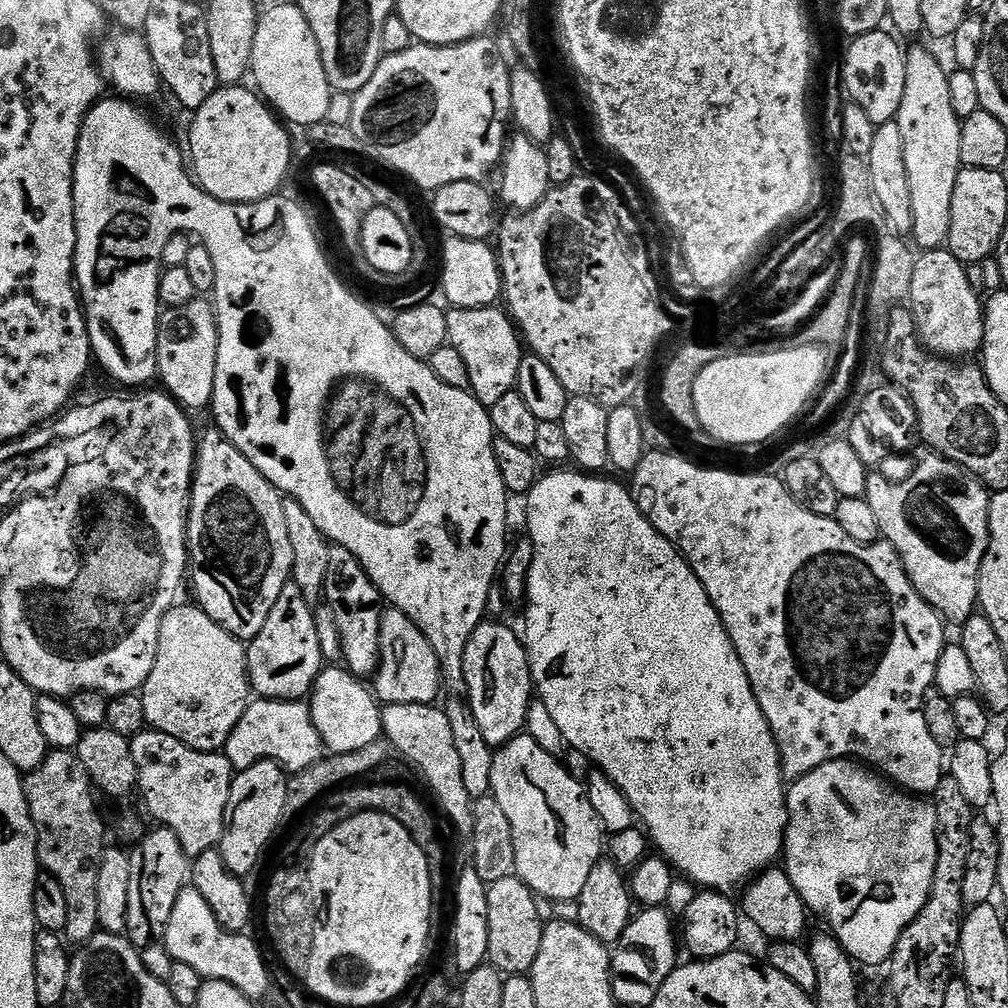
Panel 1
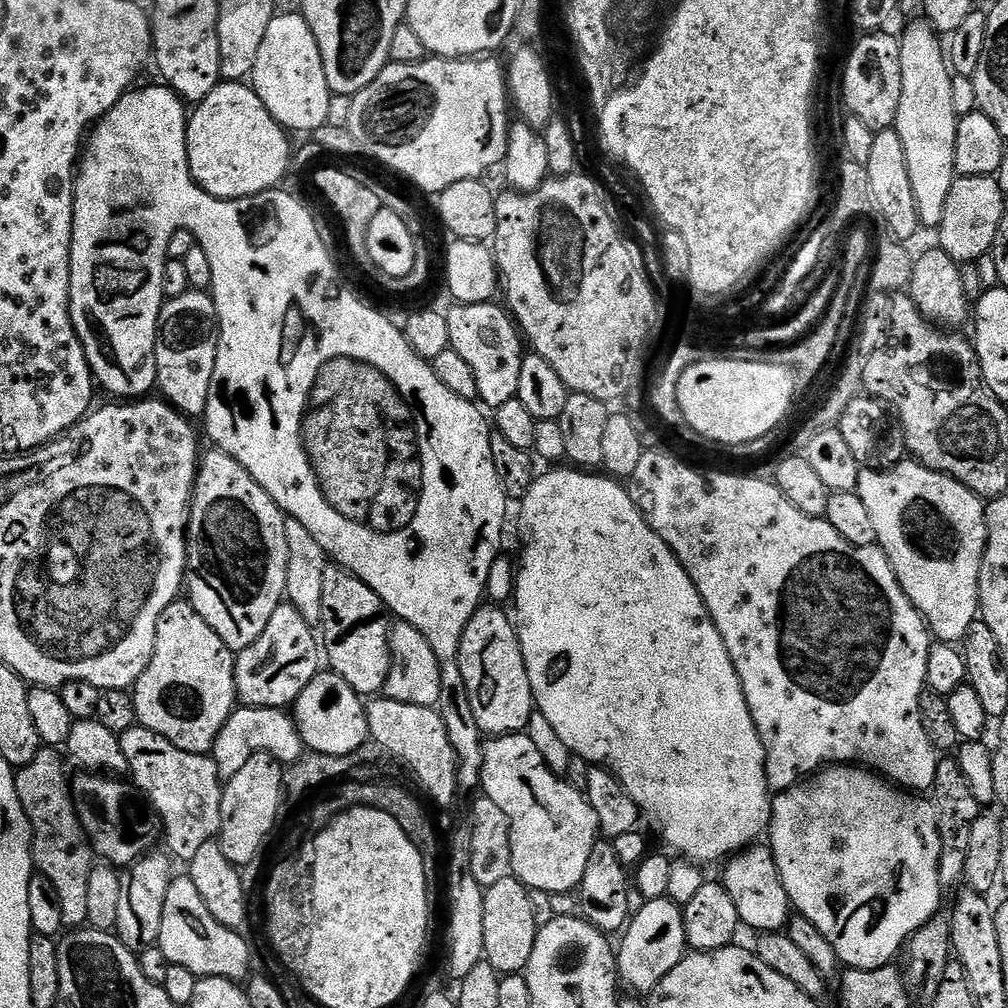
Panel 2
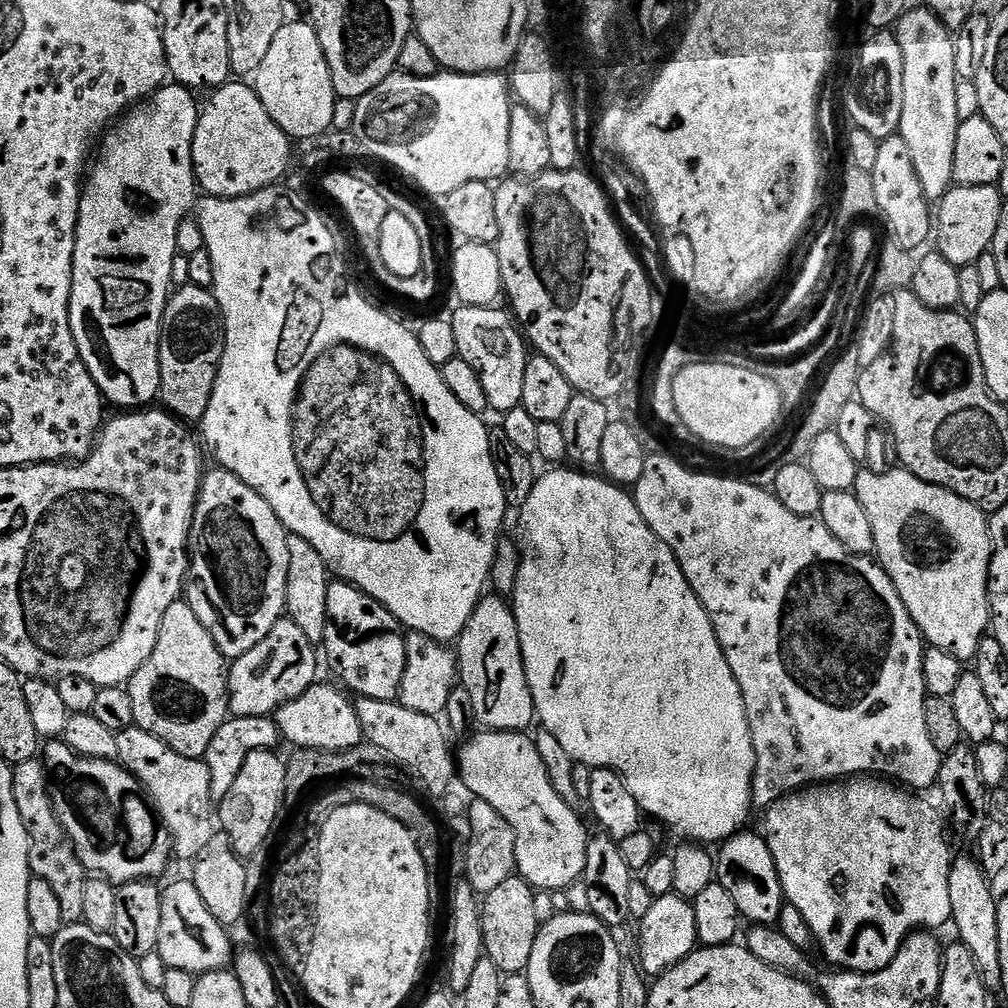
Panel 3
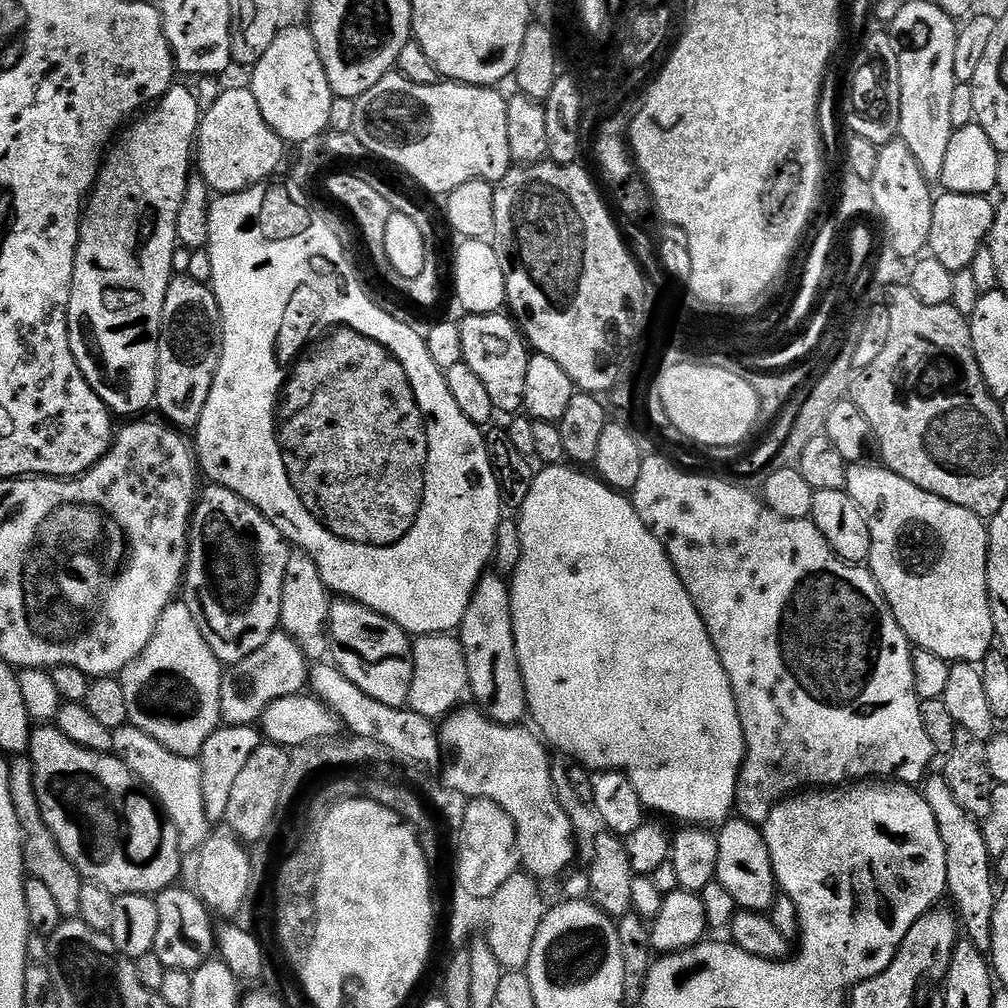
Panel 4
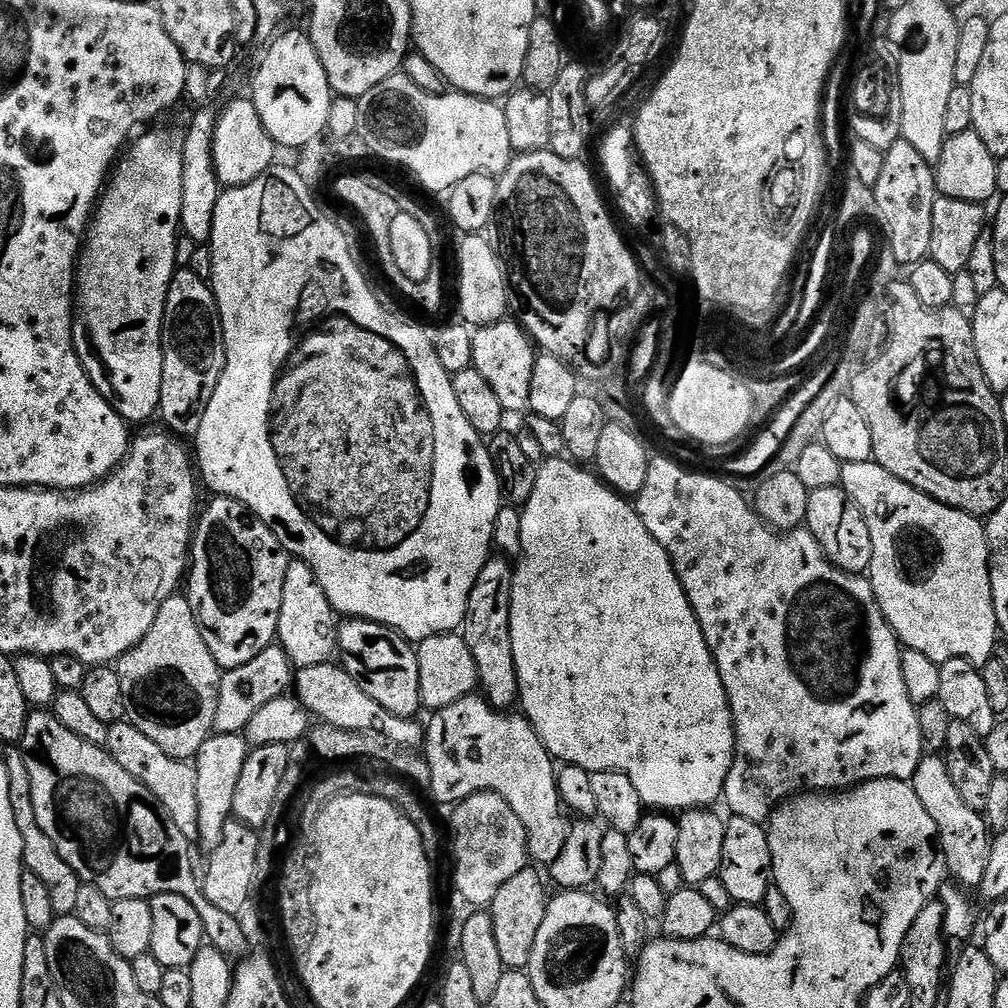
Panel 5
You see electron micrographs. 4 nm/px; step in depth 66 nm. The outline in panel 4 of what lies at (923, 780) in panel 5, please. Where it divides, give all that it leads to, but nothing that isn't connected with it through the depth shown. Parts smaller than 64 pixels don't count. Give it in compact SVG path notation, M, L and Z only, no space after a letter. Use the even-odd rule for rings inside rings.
M932 774L923 781L922 795L924 801L934 810L934 818L938 822L938 834L942 834L942 846L946 846L946 882L948 883L947 895L952 896L956 903L954 909L959 923L964 924L963 935L972 941L974 946L982 950L991 949L992 946L992 919L994 918L994 906L998 895L997 885L992 885L992 876L994 880L994 858L986 850L986 838L984 829L978 821L971 816L962 806L958 806L958 798L954 798L954 790L946 782L942 774Z

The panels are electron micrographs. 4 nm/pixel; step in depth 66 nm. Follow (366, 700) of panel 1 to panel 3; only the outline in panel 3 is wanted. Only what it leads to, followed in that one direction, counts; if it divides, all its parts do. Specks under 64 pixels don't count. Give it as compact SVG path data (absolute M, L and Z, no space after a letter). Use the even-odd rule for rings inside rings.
M316 682L300 697L286 701L284 705L276 709L274 719L280 735L285 741L289 740L296 748L317 748L319 752L344 752L348 748L356 748L361 744L364 740L364 731L358 722L356 705L351 699L348 701L349 693L343 687L337 686L335 683L332 684Z

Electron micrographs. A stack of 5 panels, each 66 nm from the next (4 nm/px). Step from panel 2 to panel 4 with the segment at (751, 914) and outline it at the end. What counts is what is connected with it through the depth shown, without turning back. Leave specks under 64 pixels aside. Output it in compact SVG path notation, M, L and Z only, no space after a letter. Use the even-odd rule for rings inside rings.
M729 818L719 825L716 841L718 866L715 881L730 894L737 909L767 913L778 895L778 885L763 831L748 820Z

